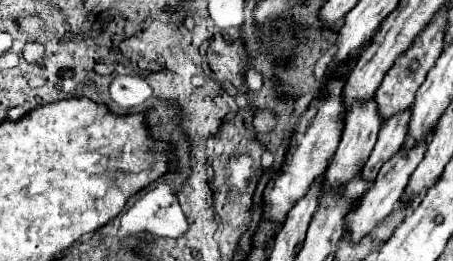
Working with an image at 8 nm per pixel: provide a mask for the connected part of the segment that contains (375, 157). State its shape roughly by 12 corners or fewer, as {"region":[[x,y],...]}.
{"region":[[409,110],[389,118],[361,170],[373,182],[379,168],[393,158],[405,138]]}

